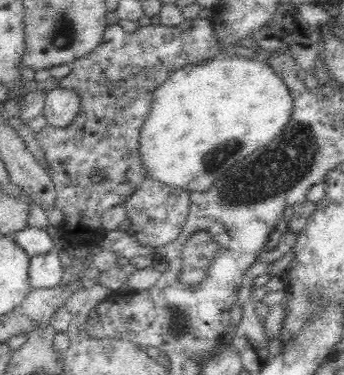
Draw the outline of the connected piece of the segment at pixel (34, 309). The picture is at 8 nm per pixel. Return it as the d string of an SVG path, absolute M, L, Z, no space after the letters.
M80 279L70 286L58 285L54 288L31 288L32 291L21 303L24 313L32 319L35 326L46 326L50 318L59 310L65 307L72 292L78 292L81 288Z

